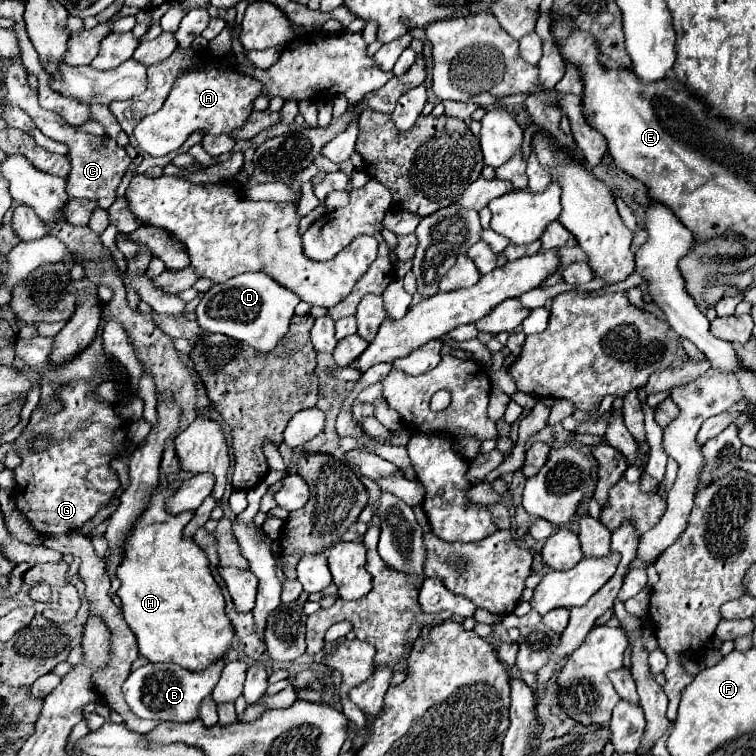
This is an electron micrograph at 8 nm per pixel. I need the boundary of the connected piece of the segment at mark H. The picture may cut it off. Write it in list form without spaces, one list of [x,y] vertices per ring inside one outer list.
[[[159,486],[137,520],[133,540],[125,548],[125,560],[117,568],[121,580],[117,596],[121,598],[123,618],[137,636],[139,656],[201,672],[227,656],[235,630],[225,614],[225,600],[211,576],[207,556],[193,538],[183,538],[183,528],[193,514],[173,516],[165,510],[163,500],[171,494],[171,488]]]

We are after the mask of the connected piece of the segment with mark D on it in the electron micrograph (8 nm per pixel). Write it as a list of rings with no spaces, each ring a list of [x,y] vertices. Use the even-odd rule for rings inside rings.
[[[247,272],[223,284],[215,284],[201,298],[195,314],[199,326],[205,332],[219,332],[229,338],[247,342],[259,352],[271,352],[289,332],[289,322],[299,302],[301,300],[295,292],[289,292],[265,272]]]

